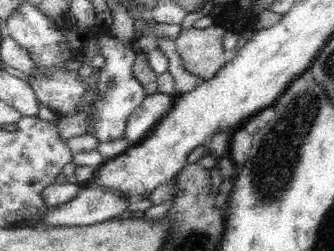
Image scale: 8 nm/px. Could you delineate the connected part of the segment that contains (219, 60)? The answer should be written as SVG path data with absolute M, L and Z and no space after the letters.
M213 23L207 29L187 29L174 39L181 64L185 70L199 77L211 79L231 58L225 51L223 36L227 30Z

